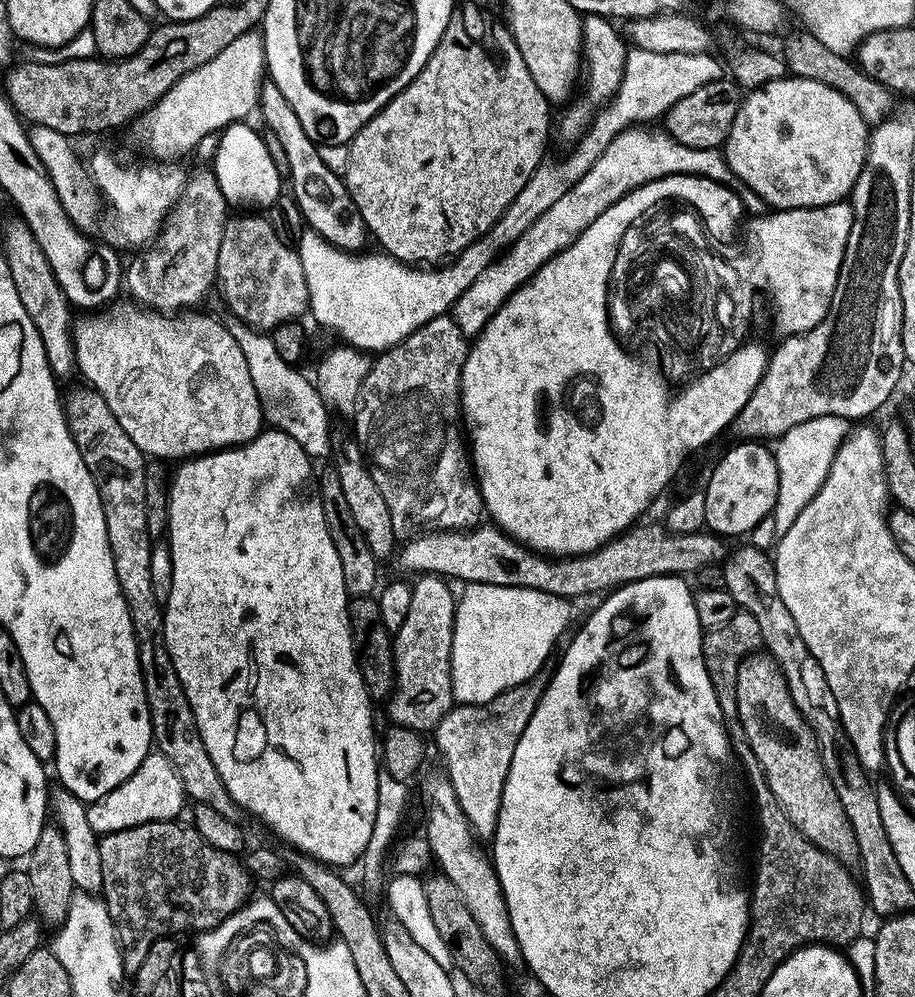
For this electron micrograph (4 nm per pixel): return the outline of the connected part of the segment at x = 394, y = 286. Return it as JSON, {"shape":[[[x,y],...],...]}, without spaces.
{"shape":[[[631,49],[619,94],[597,113],[591,127],[575,143],[574,152],[558,162],[550,158],[541,163],[502,219],[451,264],[439,268],[413,268],[393,262],[386,254],[363,256],[346,253],[330,246],[316,231],[306,228],[296,249],[310,292],[309,313],[318,323],[334,328],[349,347],[369,354],[383,354],[396,348],[422,326],[447,315],[479,275],[496,263],[537,218],[590,174],[614,138],[631,127],[650,124],[658,117],[665,117],[669,109],[682,99],[690,97],[703,86],[725,79],[725,76],[725,65],[723,68],[709,53],[657,56],[652,52]]]}

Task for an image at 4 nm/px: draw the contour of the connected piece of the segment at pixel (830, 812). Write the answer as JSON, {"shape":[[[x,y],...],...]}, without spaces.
{"shape":[[[753,654],[741,664],[738,682],[736,683],[736,714],[738,717],[738,724],[744,727],[744,736],[748,739],[745,740],[747,747],[751,748],[754,755],[758,758],[760,769],[763,770],[764,777],[768,780],[770,790],[774,794],[776,801],[782,806],[786,818],[790,818],[790,822],[794,827],[796,827],[810,843],[814,846],[818,846],[818,850],[822,850],[825,856],[833,856],[838,863],[844,865],[844,867],[849,870],[855,869],[860,863],[860,851],[858,850],[858,838],[854,838],[854,826],[850,826],[850,818],[846,818],[846,810],[842,810],[842,802],[838,799],[838,790],[834,790],[834,782],[830,782],[830,778],[826,774],[818,738],[814,734],[814,730],[806,722],[806,718],[802,718],[802,714],[798,710],[798,706],[794,704],[794,698],[788,689],[788,682],[778,666],[778,662],[772,659],[771,656],[767,654]]]}

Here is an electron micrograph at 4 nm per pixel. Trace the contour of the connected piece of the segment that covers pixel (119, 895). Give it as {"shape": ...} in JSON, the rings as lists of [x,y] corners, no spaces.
{"shape":[[[171,820],[153,822],[146,826],[122,830],[118,834],[100,837],[100,849],[102,850],[102,882],[104,883],[102,899],[108,905],[108,913],[112,919],[112,925],[116,927],[116,938],[119,940],[124,953],[124,971],[128,974],[138,973],[142,969],[142,964],[146,962],[151,947],[160,940],[169,939],[174,934],[171,932],[196,932],[195,934],[212,932],[216,927],[222,926],[234,913],[248,904],[254,896],[254,892],[252,892],[254,877],[248,871],[247,867],[241,861],[239,864],[236,861],[239,859],[235,855],[223,852],[222,850],[214,850],[214,846],[210,846],[210,842],[206,842],[206,838],[202,838],[202,834],[198,834],[195,827],[187,828]]]}

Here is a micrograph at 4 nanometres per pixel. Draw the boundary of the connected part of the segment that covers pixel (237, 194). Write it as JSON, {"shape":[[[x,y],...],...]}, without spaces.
{"shape":[[[241,122],[229,124],[224,129],[219,137],[220,145],[216,148],[214,171],[229,205],[241,204],[244,210],[268,210],[279,202],[286,184],[270,158],[263,135],[259,131],[256,133],[250,125],[251,123]]]}

